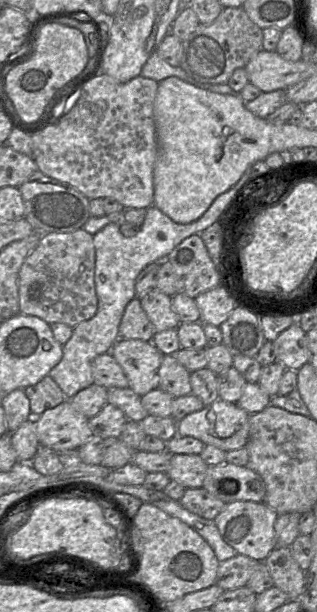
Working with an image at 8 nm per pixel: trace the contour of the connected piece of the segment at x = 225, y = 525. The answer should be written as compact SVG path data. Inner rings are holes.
M234 501L226 504L214 521L225 542L238 554L264 562L276 548L275 522L278 516L264 502Z

